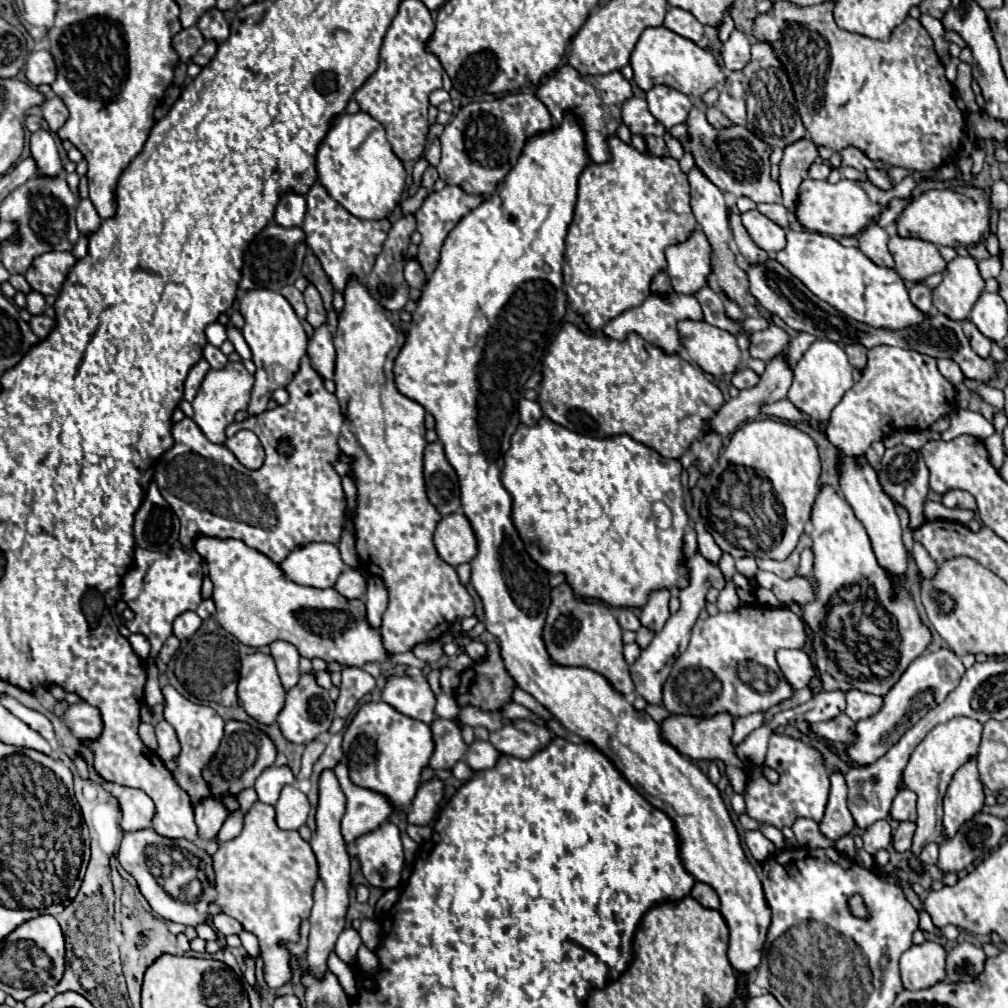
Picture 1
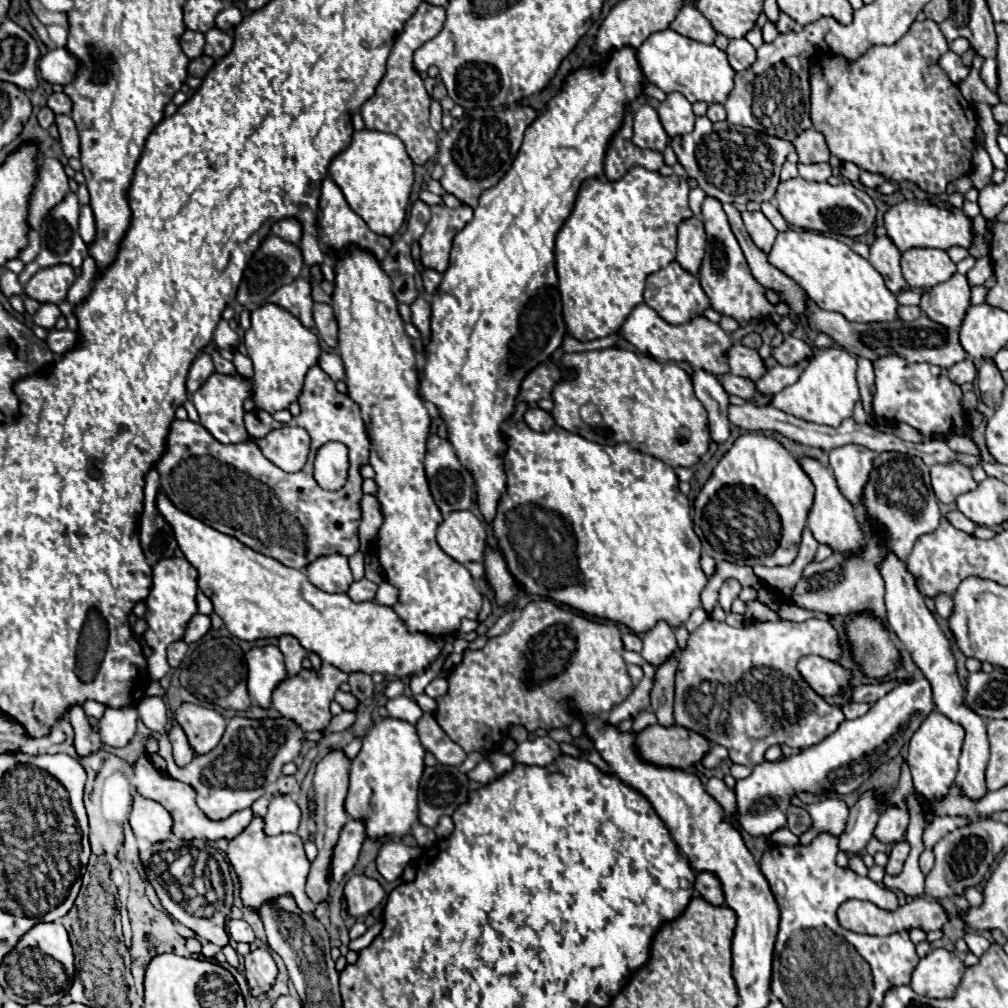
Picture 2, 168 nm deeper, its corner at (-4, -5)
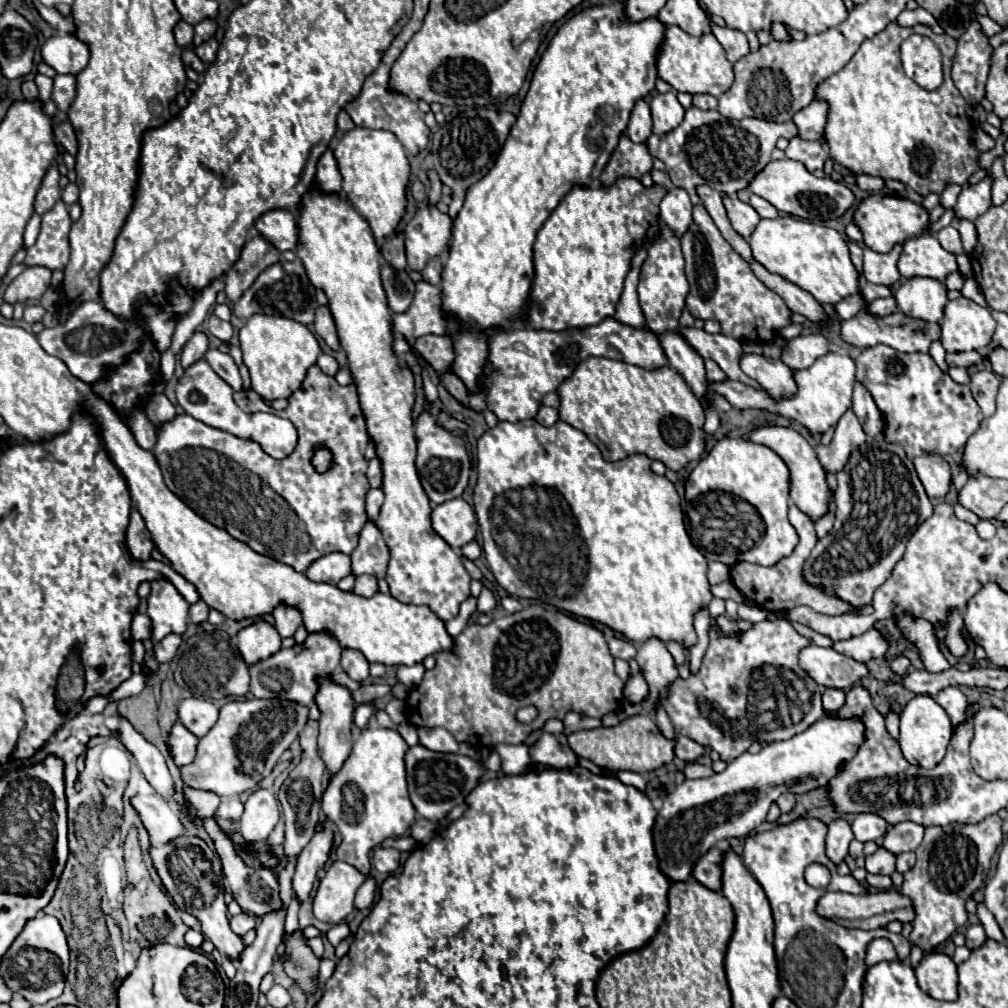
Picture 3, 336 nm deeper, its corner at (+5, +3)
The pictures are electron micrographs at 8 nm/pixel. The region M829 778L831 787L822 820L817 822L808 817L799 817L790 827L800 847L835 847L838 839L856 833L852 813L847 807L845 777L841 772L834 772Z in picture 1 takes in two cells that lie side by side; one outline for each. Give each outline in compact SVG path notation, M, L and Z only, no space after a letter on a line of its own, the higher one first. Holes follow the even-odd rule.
M841 772L829 775L830 791L826 810L819 821L820 833L831 842L836 842L845 835L856 833L852 813L847 807L847 784Z
M799 817L799 820L796 820L790 829L792 829L796 842L800 847L835 847L835 842L831 842L820 833L819 822L813 819Z

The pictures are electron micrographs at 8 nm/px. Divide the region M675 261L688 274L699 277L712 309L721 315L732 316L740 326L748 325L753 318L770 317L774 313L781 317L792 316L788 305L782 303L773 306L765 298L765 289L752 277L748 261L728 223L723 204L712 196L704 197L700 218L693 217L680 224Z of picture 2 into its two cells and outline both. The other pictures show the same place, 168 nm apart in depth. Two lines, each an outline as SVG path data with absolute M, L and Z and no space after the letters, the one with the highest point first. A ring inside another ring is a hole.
M712 196L704 197L701 204L701 222L705 228L707 244L704 260L699 272L700 285L706 292L712 309L721 315L732 316L740 326L748 325L753 318L770 317L779 314L781 317L792 316L792 311L785 303L773 306L765 298L765 289L752 277L748 261L736 241L728 223L723 204Z
M699 217L690 218L680 224L677 234L677 254L675 261L688 274L699 277L704 260L707 237Z

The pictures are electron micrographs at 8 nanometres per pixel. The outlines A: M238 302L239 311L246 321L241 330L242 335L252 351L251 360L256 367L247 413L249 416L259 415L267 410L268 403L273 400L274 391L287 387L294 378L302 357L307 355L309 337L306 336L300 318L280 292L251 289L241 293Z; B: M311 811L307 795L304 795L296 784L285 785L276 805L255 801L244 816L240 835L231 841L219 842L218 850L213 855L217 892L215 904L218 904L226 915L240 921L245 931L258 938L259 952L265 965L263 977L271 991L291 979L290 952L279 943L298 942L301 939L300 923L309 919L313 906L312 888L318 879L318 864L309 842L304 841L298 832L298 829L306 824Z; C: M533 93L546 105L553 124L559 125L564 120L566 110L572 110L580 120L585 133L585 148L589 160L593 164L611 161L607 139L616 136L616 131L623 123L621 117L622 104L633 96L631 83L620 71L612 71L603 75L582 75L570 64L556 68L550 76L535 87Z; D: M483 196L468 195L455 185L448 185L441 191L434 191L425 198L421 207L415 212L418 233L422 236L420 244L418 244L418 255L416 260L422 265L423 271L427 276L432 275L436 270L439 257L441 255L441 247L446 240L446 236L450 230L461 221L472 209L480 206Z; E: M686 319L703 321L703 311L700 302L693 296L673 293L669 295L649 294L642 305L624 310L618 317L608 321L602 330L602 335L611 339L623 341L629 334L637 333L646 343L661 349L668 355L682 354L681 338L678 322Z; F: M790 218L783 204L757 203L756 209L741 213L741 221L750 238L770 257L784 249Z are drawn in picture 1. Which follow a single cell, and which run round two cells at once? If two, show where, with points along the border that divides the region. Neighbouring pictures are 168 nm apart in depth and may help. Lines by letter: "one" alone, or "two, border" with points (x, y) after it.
A: one
B: two, border (273, 805), (277, 826), (283, 829), (297, 830)
C: one
D: one
E: one
F: two, border (757, 207), (760, 212), (785, 230)

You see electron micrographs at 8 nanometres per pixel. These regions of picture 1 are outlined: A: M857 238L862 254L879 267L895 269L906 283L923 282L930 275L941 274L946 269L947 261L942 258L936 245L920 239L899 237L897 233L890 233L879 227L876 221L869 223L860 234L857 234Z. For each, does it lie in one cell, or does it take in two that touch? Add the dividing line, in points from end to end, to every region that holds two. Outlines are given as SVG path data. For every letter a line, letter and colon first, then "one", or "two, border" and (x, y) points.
A: two, border (890, 233), (886, 245), (894, 261), (895, 268)

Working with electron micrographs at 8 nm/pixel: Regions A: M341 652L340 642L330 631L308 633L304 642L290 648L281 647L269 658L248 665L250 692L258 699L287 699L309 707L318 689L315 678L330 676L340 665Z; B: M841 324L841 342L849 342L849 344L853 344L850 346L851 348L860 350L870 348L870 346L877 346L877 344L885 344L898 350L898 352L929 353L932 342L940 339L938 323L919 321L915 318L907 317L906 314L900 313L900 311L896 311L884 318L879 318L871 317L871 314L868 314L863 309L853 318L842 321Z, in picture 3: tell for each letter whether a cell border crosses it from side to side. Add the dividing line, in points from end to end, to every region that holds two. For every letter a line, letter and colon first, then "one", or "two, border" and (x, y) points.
A: one
B: one

